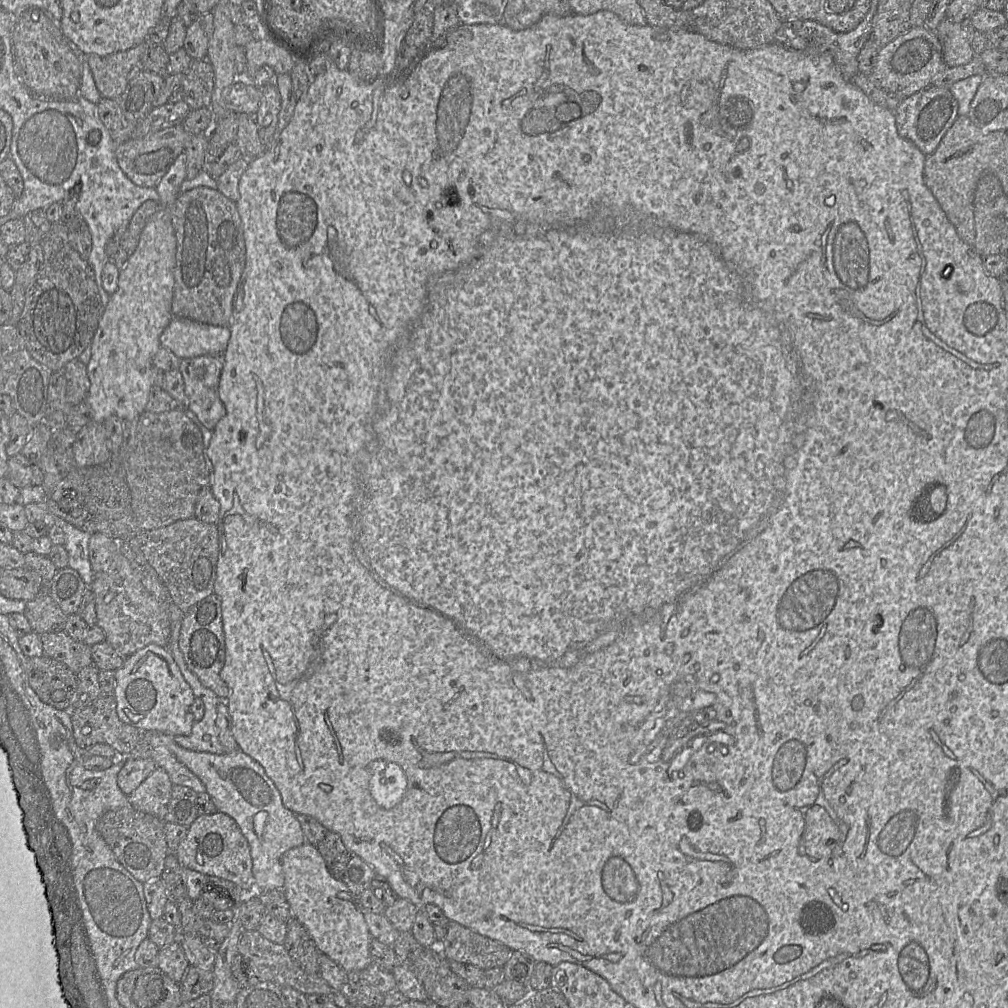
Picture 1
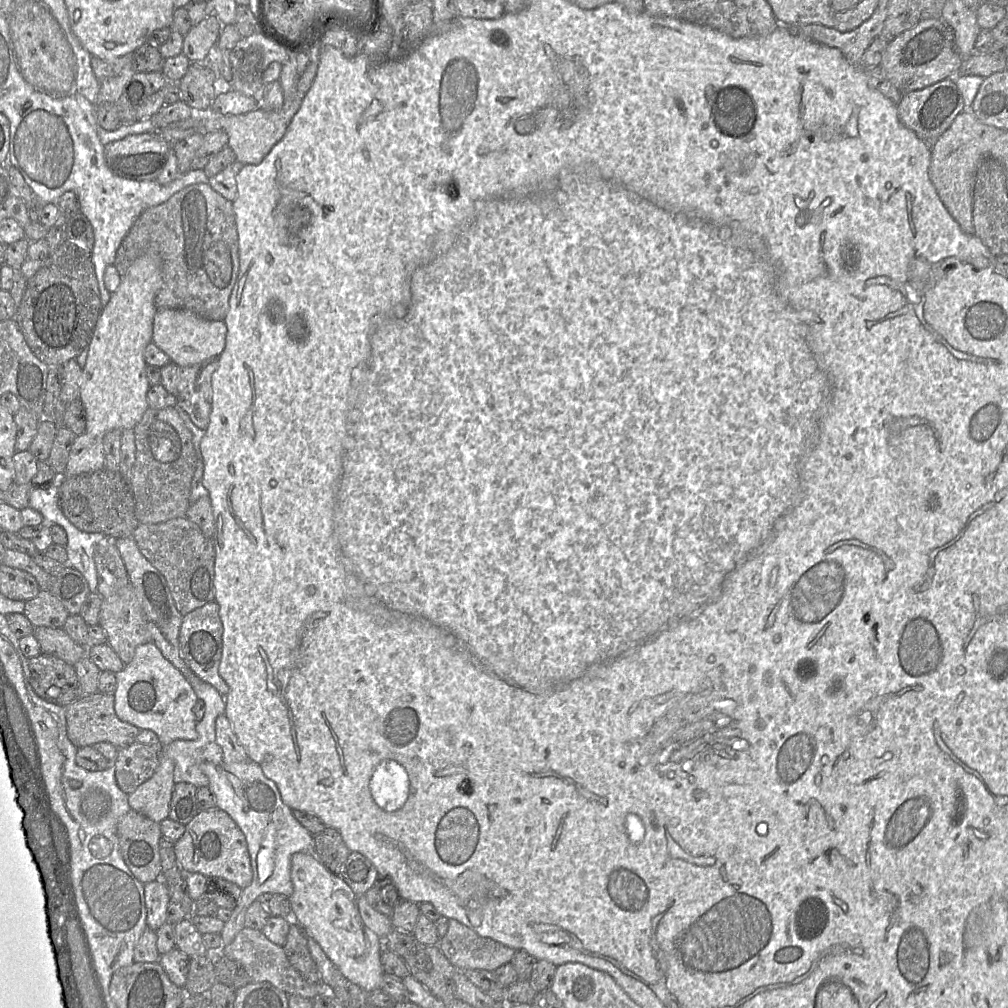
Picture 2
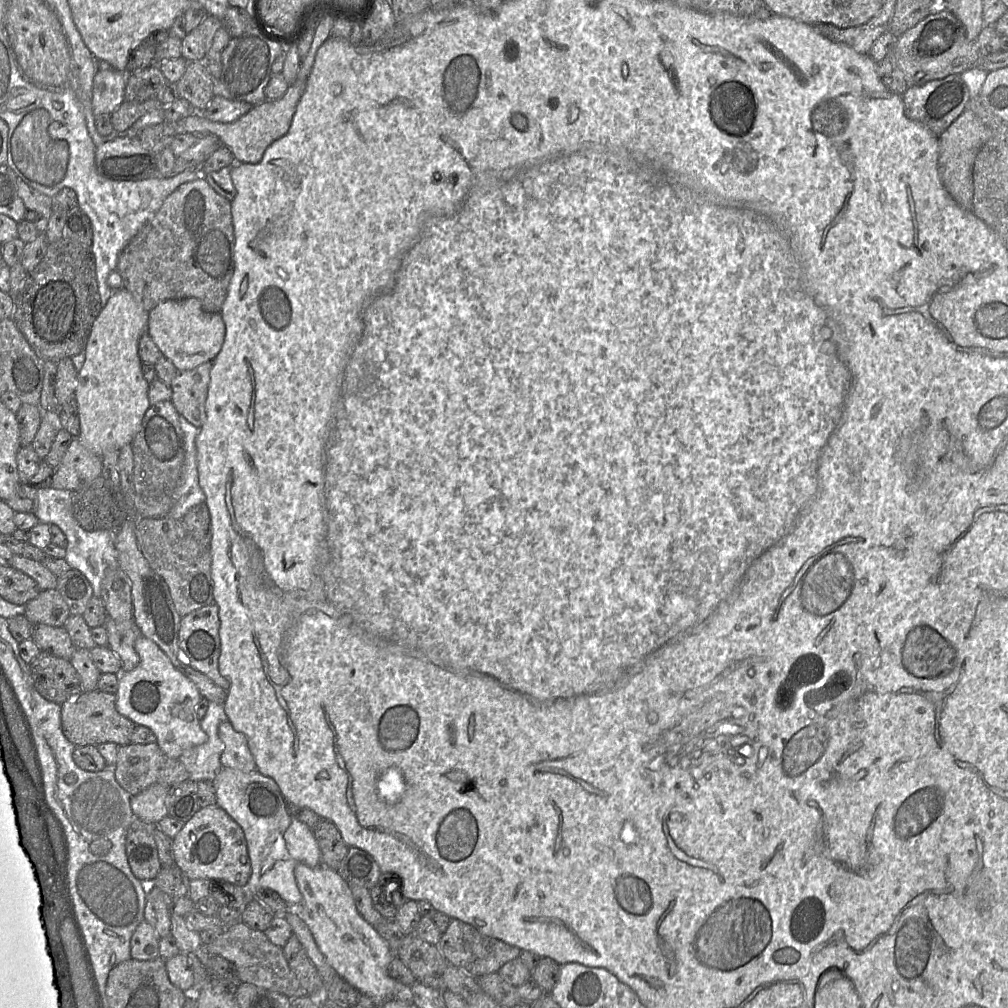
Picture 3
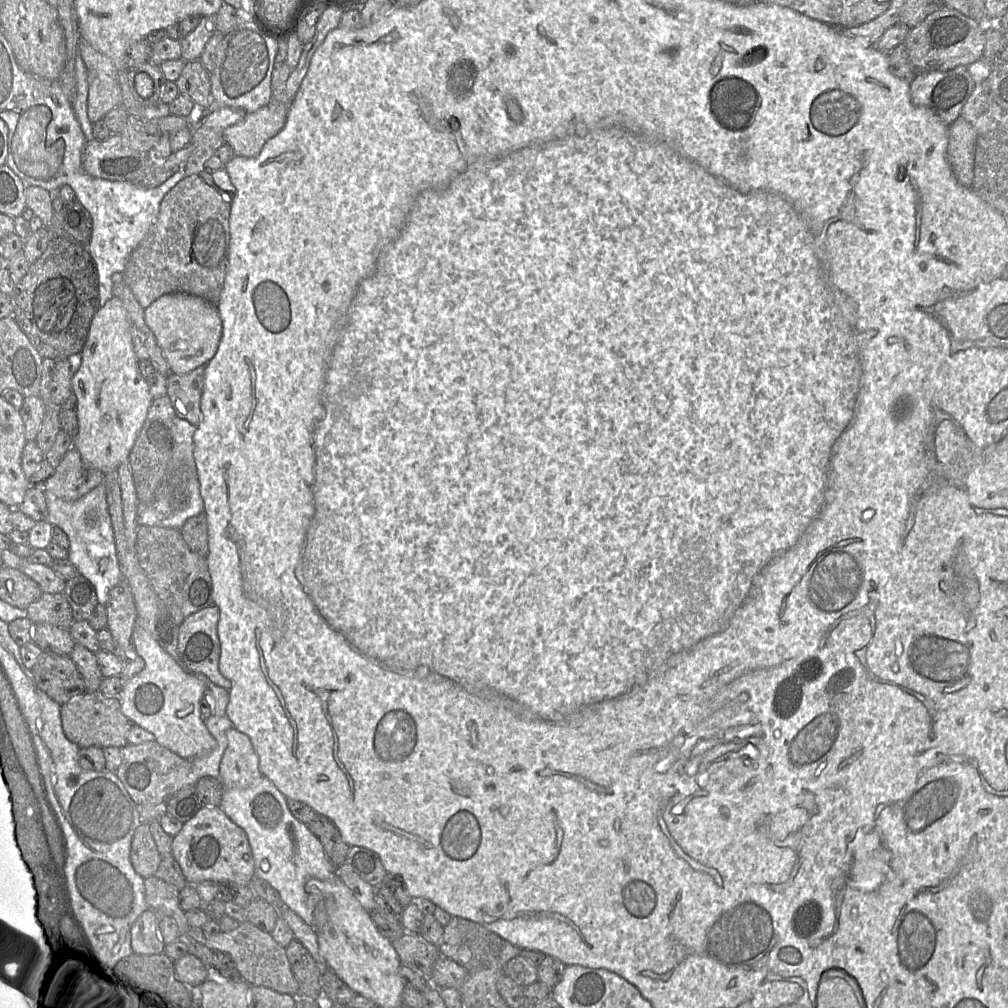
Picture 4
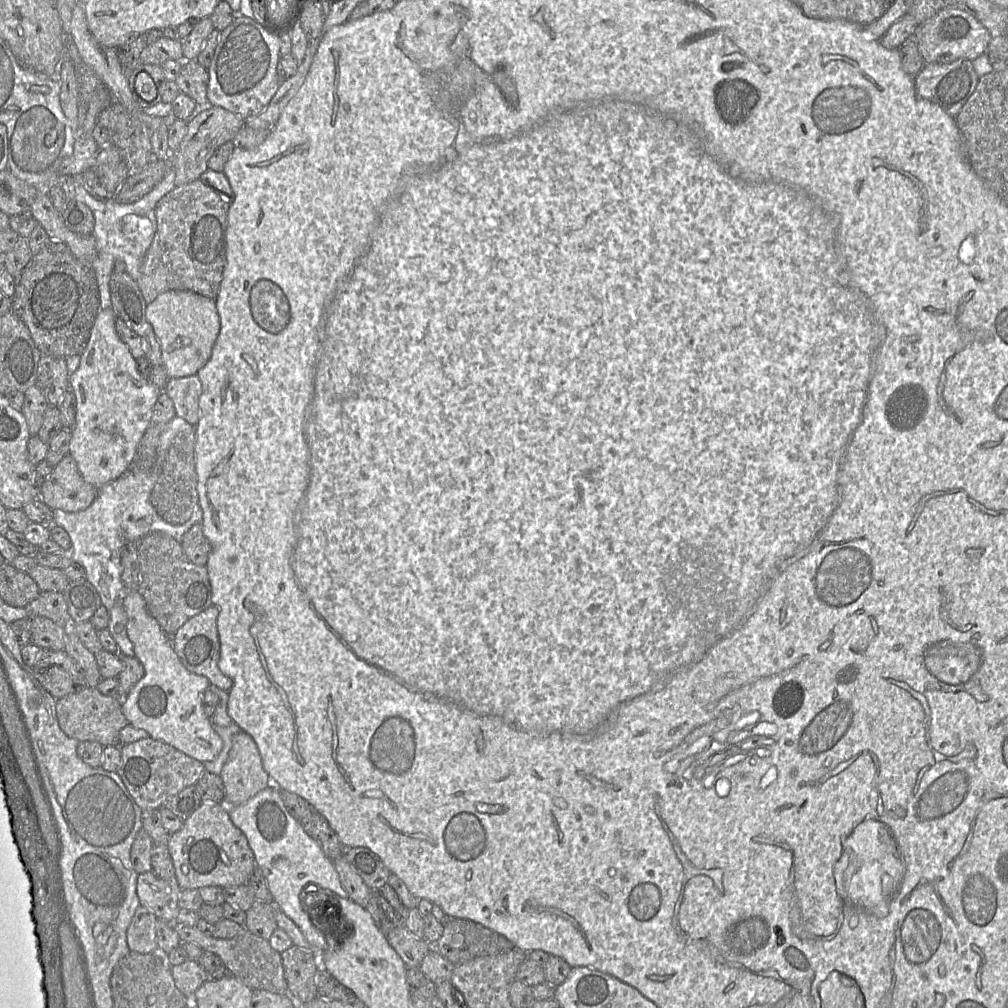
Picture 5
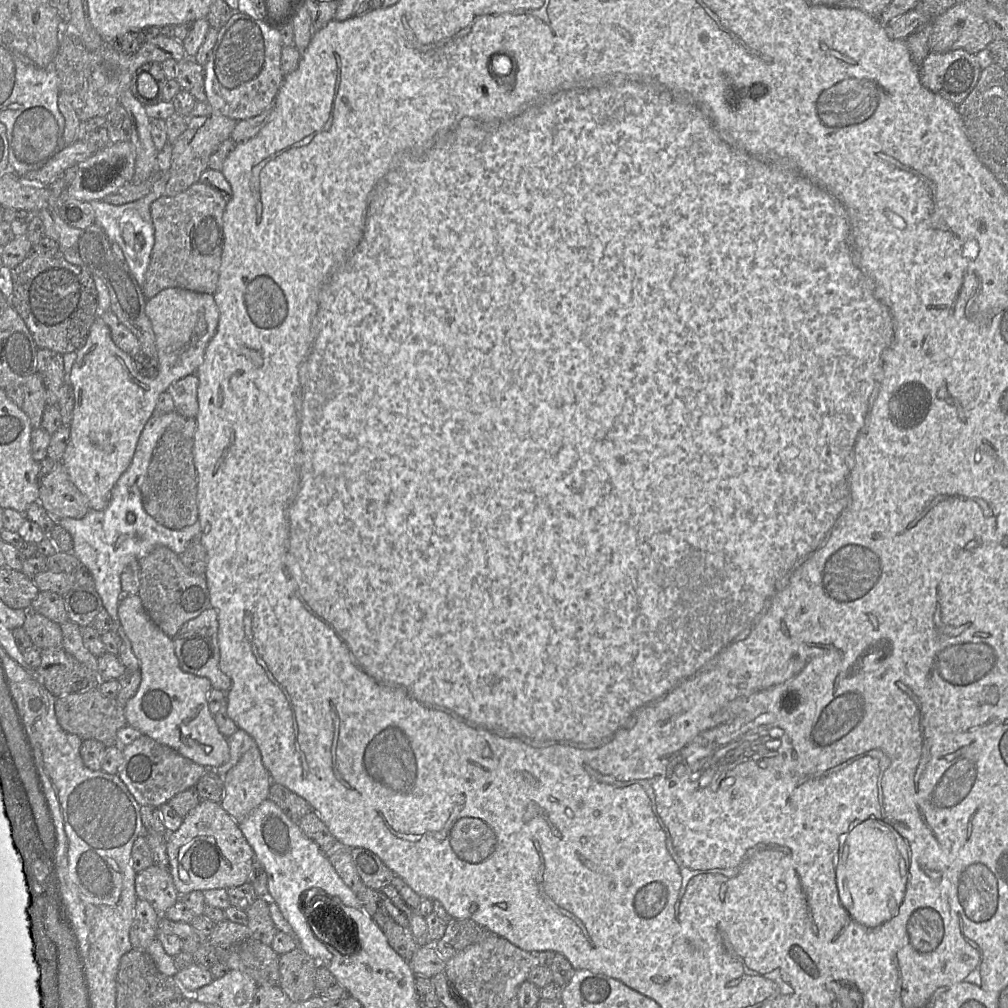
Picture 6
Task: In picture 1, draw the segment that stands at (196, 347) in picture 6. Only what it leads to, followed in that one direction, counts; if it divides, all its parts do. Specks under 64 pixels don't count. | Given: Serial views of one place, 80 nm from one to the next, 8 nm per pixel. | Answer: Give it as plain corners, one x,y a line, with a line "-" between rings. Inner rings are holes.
173,317
160,336
160,344
180,359
194,358
211,353
224,353
230,335
230,329
226,326

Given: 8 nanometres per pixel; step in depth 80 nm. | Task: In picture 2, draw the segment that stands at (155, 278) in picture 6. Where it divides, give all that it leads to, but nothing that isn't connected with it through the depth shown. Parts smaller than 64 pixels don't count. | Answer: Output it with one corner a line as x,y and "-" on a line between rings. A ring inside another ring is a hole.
200,183
187,186
166,202
146,209
117,250
113,264
121,277
148,247
157,248
161,257
163,283
155,297
158,309
186,309
207,320
224,321
240,267
238,231
232,202
217,193
210,184

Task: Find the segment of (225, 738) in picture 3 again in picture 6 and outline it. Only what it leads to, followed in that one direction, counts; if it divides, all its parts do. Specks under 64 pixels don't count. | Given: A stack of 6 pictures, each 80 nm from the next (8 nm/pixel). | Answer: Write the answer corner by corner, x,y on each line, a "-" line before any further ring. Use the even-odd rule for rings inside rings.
253,745
224,775
221,805
240,824
268,799
273,783
258,746

